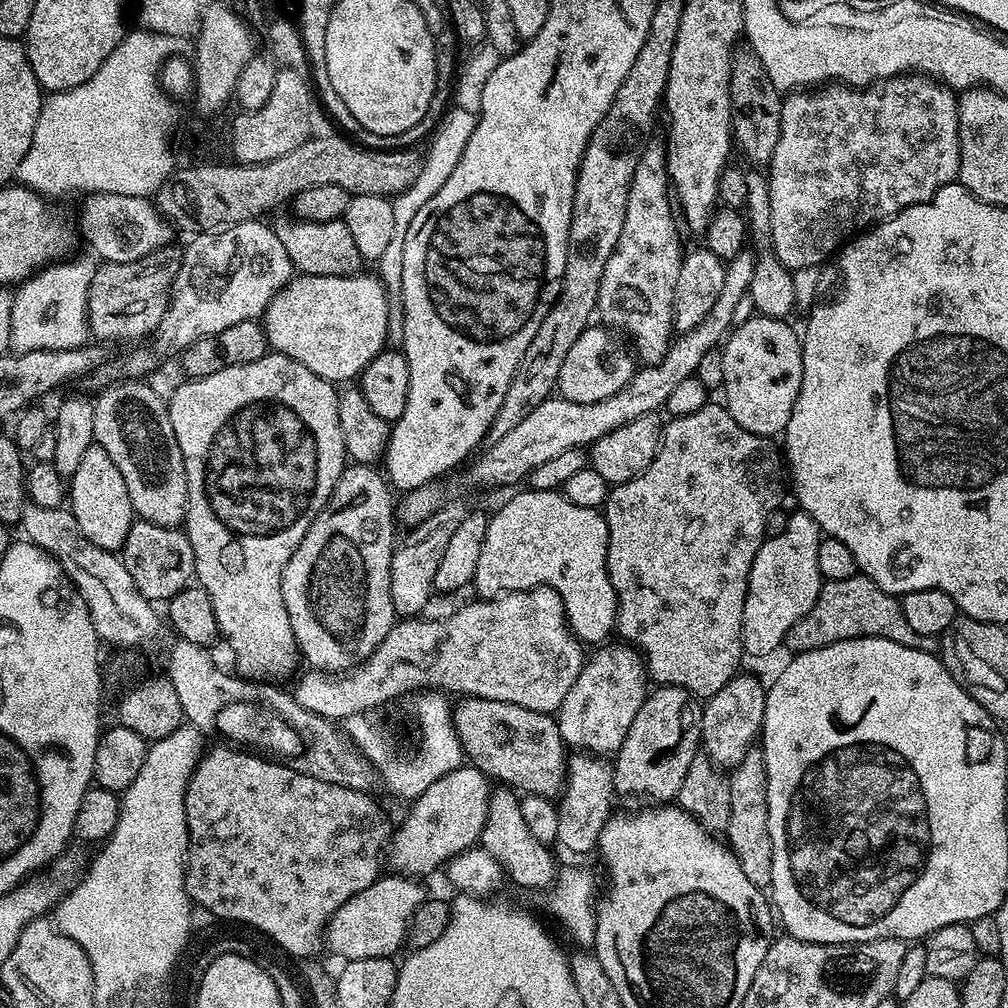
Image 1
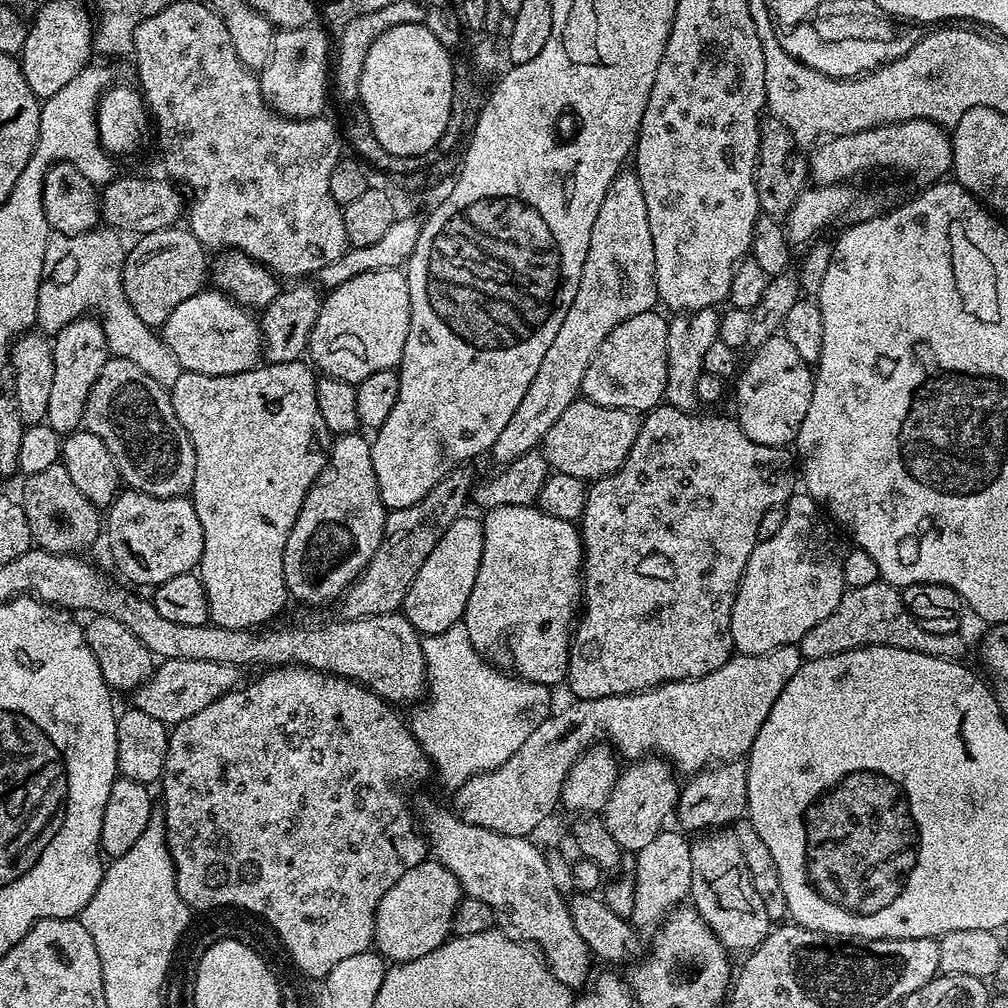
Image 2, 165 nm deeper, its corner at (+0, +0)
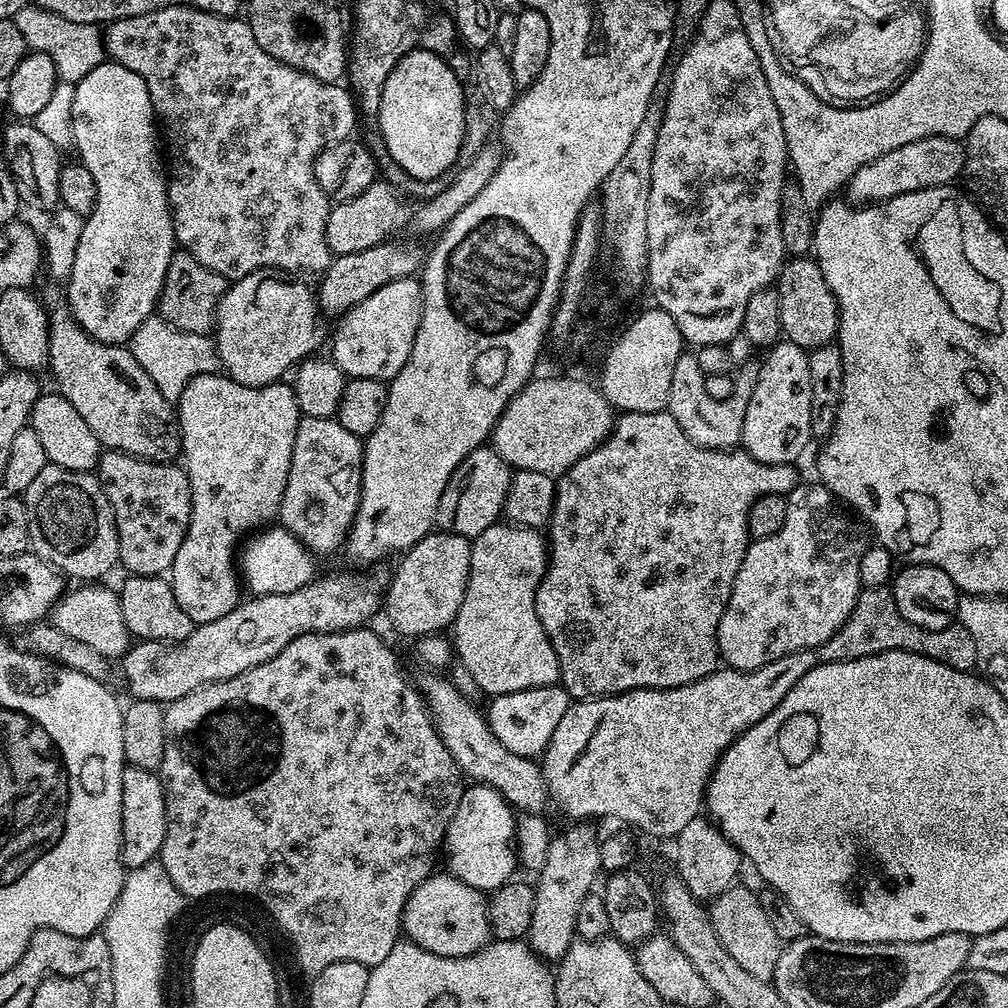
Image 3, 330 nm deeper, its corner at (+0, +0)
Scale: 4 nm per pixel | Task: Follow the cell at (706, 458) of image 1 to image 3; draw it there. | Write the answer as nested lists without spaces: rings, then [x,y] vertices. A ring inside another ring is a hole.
[[[626,412],[615,417],[612,432],[599,446],[574,462],[556,480],[556,501],[552,519],[546,528],[550,545],[548,568],[536,591],[536,609],[542,622],[542,630],[550,638],[560,663],[559,683],[576,700],[590,700],[598,696],[616,696],[635,688],[677,688],[690,682],[698,682],[711,672],[717,671],[720,660],[718,646],[718,622],[730,602],[734,578],[738,578],[738,566],[750,543],[748,535],[748,511],[758,498],[766,494],[787,496],[801,483],[802,476],[796,473],[797,465],[767,464],[758,462],[743,450],[699,448],[678,426],[669,412]]]

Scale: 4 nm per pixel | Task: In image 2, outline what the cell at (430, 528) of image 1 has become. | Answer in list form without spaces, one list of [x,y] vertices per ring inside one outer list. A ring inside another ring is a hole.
[[[621,170],[610,182],[610,190],[606,190],[606,198],[602,198],[602,206],[598,206],[598,218],[594,218],[594,230],[590,230],[590,250],[586,250],[586,266],[582,266],[582,278],[578,282],[578,294],[574,294],[574,302],[570,302],[570,310],[566,310],[566,318],[562,318],[562,326],[558,326],[558,334],[546,355],[538,366],[538,374],[534,374],[534,382],[530,382],[526,394],[518,410],[506,422],[502,434],[498,434],[498,442],[494,442],[490,453],[497,465],[503,466],[514,462],[514,458],[522,458],[522,454],[537,451],[543,445],[544,435],[562,418],[562,410],[570,406],[581,395],[582,378],[586,378],[586,366],[598,354],[598,346],[606,342],[606,334],[614,330],[622,322],[626,322],[634,314],[651,312],[657,305],[659,296],[656,290],[656,263],[654,262],[654,244],[650,235],[650,218],[646,218],[646,198],[642,198],[642,182],[638,182],[635,171]]]

